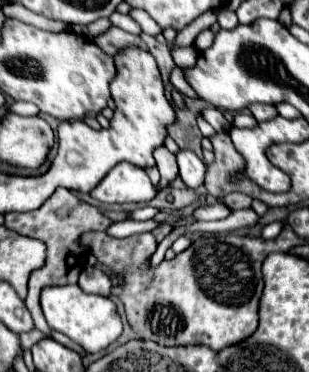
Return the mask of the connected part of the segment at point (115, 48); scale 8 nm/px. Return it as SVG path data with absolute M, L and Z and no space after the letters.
M110 27L106 33L100 33L96 37L92 37L92 41L96 45L100 45L100 49L104 49L108 55L116 55L122 47L126 45L138 45L142 49L146 49L144 41L140 41L138 35L132 35L132 33L126 33L118 27Z

